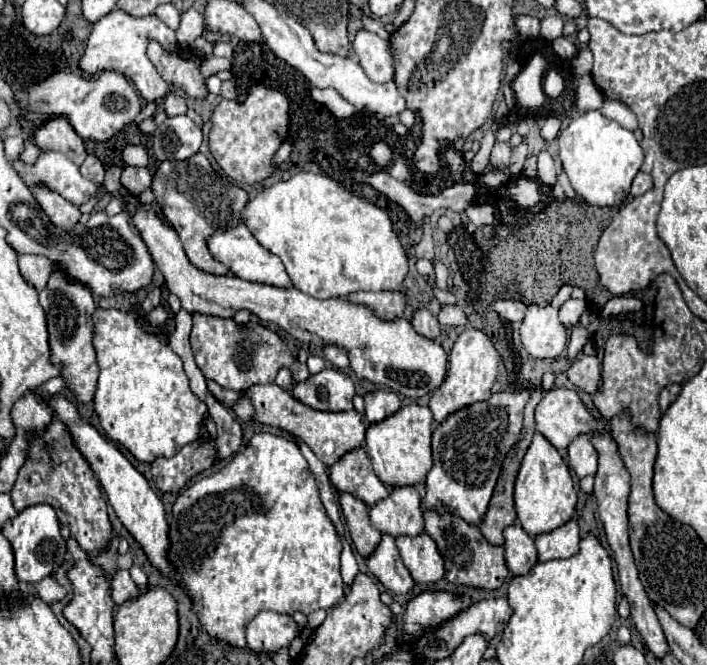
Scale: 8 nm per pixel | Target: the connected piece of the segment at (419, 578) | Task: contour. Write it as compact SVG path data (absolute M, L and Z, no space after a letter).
M421 534L415 538L401 536L395 542L401 552L403 564L407 566L407 570L411 572L415 582L431 584L431 582L439 582L445 578L445 574L447 574L445 562L431 536L427 536L427 534Z

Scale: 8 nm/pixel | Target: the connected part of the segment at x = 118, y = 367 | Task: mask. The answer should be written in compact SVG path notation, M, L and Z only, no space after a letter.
M97 308L93 314L93 346L97 352L97 364L101 368L97 392L93 398L95 412L101 420L105 434L125 446L139 462L151 464L157 456L175 456L183 446L199 438L199 422L207 416L207 406L197 400L189 388L189 380L183 372L183 362L179 356L161 340L147 334L137 326L135 316L121 310Z

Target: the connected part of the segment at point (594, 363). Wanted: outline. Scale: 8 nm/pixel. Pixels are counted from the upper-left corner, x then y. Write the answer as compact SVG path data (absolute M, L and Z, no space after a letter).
M583 354L581 358L573 360L567 370L567 376L569 376L569 382L573 382L579 390L593 394L599 386L599 378L601 378L601 368L599 368L597 356Z

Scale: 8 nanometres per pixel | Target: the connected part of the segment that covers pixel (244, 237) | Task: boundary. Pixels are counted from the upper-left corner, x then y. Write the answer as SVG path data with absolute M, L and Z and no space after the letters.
M239 224L235 228L229 230L219 230L215 234L211 234L207 238L207 248L211 252L211 256L225 264L237 278L249 280L249 282L261 282L261 284L271 284L271 286L283 286L289 288L291 280L281 264L281 260L277 260L277 256L273 256L269 250L265 250L255 238L253 234L245 228L245 224Z

